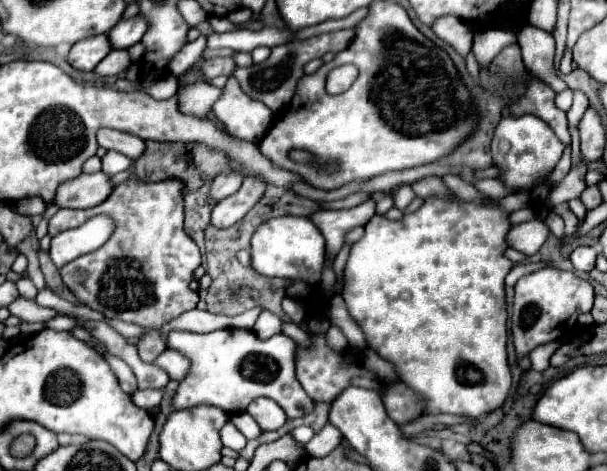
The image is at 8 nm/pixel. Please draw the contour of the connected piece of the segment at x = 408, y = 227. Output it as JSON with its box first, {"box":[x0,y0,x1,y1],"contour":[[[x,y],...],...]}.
{"box":[342,197,514,419],"contour":[[[430,197],[424,201],[424,205],[418,211],[404,215],[404,219],[400,219],[400,221],[390,221],[384,215],[376,213],[366,223],[364,237],[358,243],[354,243],[350,249],[346,269],[344,269],[346,285],[342,289],[342,297],[346,301],[348,313],[356,321],[356,325],[362,329],[366,345],[372,351],[376,351],[382,359],[390,361],[394,365],[398,379],[408,389],[412,389],[416,395],[420,395],[424,399],[424,415],[450,413],[450,415],[458,415],[458,417],[478,419],[480,415],[486,415],[486,413],[502,407],[502,403],[508,397],[508,391],[512,385],[512,375],[508,369],[508,353],[506,353],[506,339],[508,337],[506,337],[504,277],[510,273],[514,263],[502,255],[504,249],[508,247],[504,241],[506,231],[510,229],[506,219],[508,219],[508,213],[502,211],[500,207],[494,207],[494,205],[476,205],[476,203],[464,203],[464,201],[440,201],[440,199]]]}

